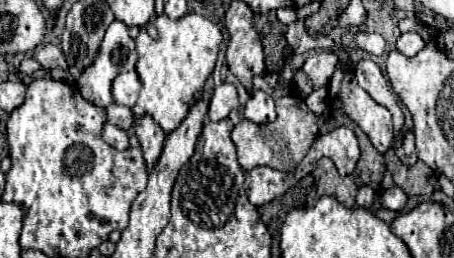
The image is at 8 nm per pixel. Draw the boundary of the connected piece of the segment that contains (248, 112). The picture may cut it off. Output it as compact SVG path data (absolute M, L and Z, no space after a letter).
M254 91L244 107L244 117L254 123L270 123L276 119L274 99L264 91Z

